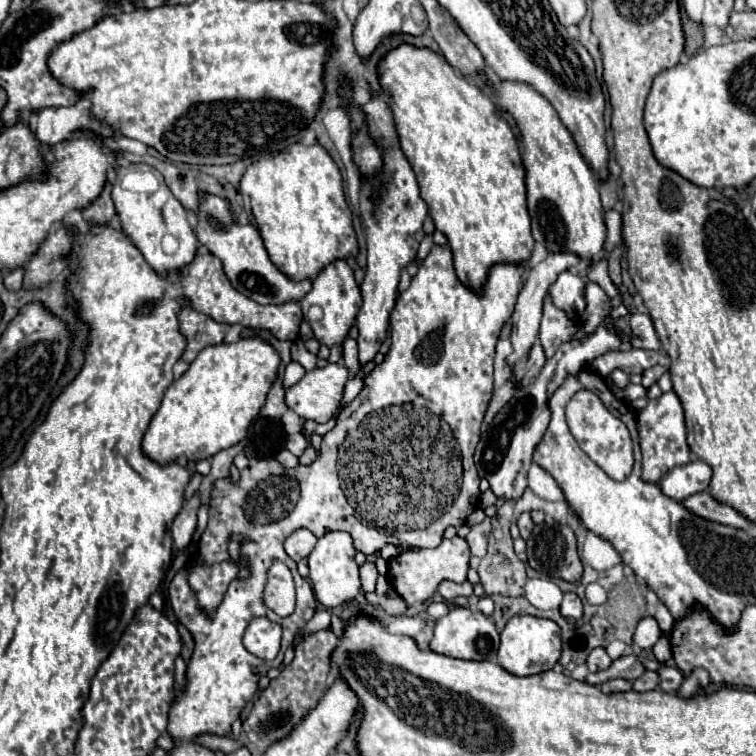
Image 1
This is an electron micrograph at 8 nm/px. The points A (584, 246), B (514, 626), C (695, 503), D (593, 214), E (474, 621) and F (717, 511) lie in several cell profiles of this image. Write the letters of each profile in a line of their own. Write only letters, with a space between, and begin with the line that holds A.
A D
B
C F
E

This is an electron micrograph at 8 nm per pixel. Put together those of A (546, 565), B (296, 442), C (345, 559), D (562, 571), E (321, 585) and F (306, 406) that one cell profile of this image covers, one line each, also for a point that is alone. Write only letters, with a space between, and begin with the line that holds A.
A D
B
C E
F

